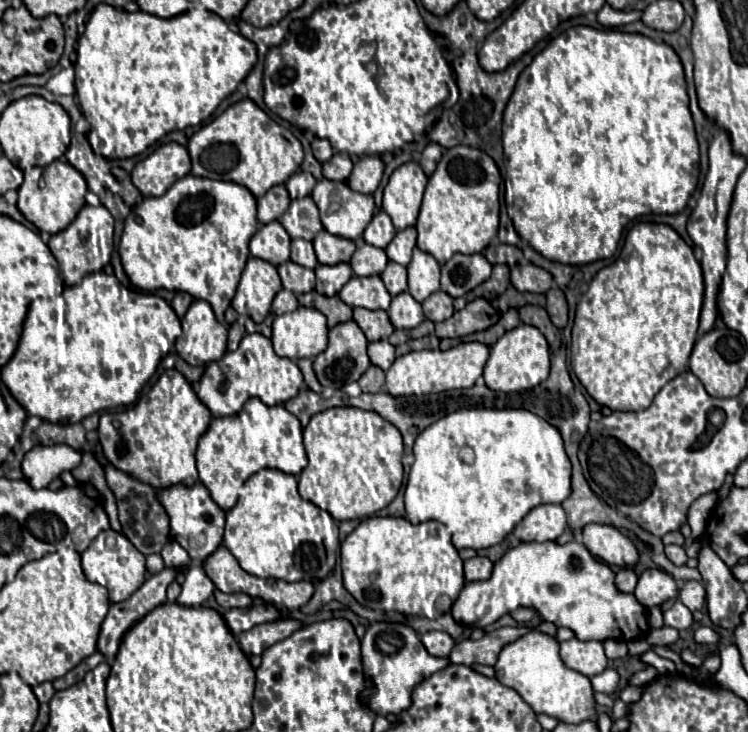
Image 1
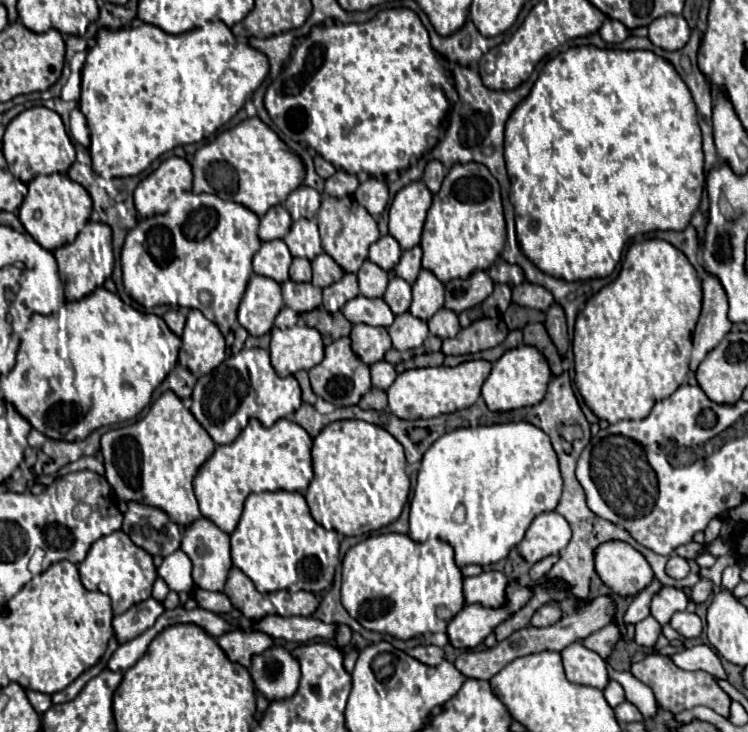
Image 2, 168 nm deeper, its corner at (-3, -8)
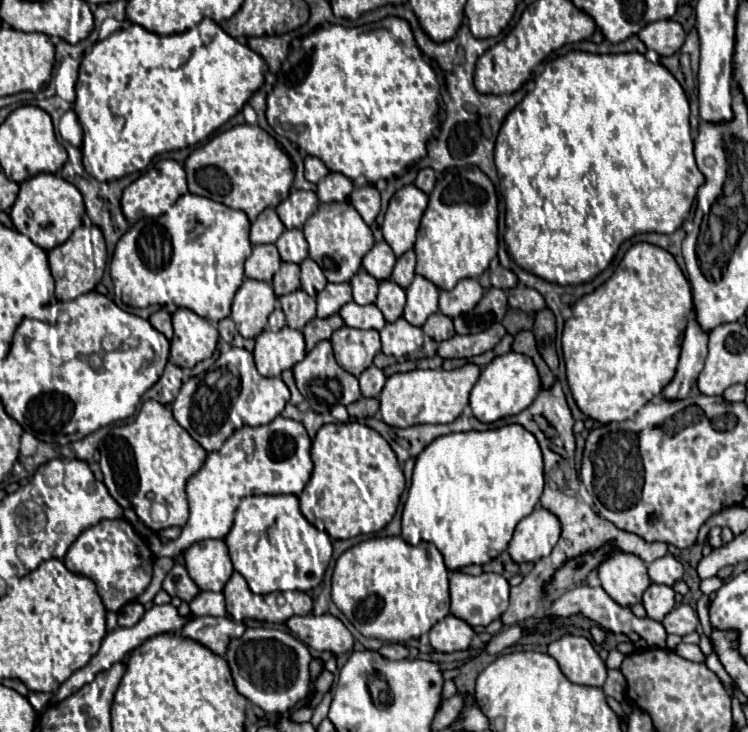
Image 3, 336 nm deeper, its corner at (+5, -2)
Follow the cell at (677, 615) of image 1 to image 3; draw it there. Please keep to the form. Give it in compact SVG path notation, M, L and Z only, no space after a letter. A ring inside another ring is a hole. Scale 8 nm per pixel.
M678 605L664 617L662 625L668 633L676 633L676 635L682 637L682 635L688 635L688 633L696 631L698 615L690 605Z

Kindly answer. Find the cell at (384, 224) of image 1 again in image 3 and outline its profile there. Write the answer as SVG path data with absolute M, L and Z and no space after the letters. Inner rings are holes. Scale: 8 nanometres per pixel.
M380 241L380 243L376 243L376 245L364 255L362 267L364 267L370 275L374 275L378 281L382 281L382 279L390 279L392 269L394 269L394 263L396 263L394 251L388 247L386 241Z

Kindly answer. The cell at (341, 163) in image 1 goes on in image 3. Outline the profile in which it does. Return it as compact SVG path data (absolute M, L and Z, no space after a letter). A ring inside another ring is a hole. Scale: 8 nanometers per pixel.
M328 173L320 183L318 183L318 199L328 203L328 201L346 201L352 191L352 181L346 175L340 173Z

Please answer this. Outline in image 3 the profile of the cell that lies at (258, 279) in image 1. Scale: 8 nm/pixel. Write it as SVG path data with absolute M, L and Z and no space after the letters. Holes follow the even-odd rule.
M244 279L234 301L232 321L242 337L256 337L268 323L268 315L276 307L276 295L270 283L258 279Z

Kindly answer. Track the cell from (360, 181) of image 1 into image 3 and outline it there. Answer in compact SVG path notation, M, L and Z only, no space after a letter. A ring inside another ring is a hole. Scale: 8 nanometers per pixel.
M368 185L368 187L356 187L352 191L352 195L350 195L350 203L356 207L360 217L368 225L372 225L372 221L380 213L380 193L372 185Z

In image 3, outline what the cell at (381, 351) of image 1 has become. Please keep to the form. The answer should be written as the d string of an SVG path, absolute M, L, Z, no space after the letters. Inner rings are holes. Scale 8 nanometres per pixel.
M376 365L368 367L368 371L364 371L358 379L360 379L360 389L364 397L378 397L386 383L386 375Z

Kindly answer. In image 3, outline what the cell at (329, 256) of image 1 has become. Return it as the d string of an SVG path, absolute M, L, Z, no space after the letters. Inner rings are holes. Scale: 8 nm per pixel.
M308 257L308 259L304 259L304 263L300 263L300 269L302 269L302 289L308 295L316 297L316 293L322 291L324 285L328 283L322 269L320 269L320 265L314 259Z

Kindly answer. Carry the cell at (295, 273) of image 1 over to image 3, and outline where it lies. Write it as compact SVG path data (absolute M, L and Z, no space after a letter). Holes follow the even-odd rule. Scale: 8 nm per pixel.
M304 289L278 297L278 303L286 315L288 327L292 329L302 329L312 317L316 317L316 301Z

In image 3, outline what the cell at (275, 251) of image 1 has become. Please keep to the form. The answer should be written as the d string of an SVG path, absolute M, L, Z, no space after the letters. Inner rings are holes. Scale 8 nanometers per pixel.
M266 243L266 245L260 245L260 247L252 247L252 253L250 257L246 259L244 263L244 269L246 269L246 275L250 279L258 279L258 281L272 281L272 275L280 269L280 253L276 251L276 245L272 243Z

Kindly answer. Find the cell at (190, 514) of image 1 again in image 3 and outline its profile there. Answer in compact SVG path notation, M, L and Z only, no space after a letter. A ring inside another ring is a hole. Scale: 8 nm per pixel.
M222 539L192 543L192 547L184 553L184 565L202 591L222 591L234 571L228 547Z

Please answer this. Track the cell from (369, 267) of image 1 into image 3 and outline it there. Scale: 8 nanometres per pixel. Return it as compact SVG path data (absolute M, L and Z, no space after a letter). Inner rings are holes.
M360 269L360 271L352 277L350 285L352 285L352 297L354 297L354 301L356 301L358 305L368 305L368 303L374 303L374 301L376 301L378 281L376 281L372 275L368 275L368 271Z

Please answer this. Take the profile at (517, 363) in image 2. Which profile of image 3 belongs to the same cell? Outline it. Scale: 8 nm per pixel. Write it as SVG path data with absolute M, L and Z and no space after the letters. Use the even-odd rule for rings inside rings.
M506 353L500 357L494 357L486 369L482 369L480 379L476 381L472 393L470 393L470 407L474 417L478 417L484 423L492 423L496 419L502 417L510 417L520 413L522 409L526 409L534 397L540 391L540 377L538 377L538 369L532 363L530 357L522 355L522 353Z

